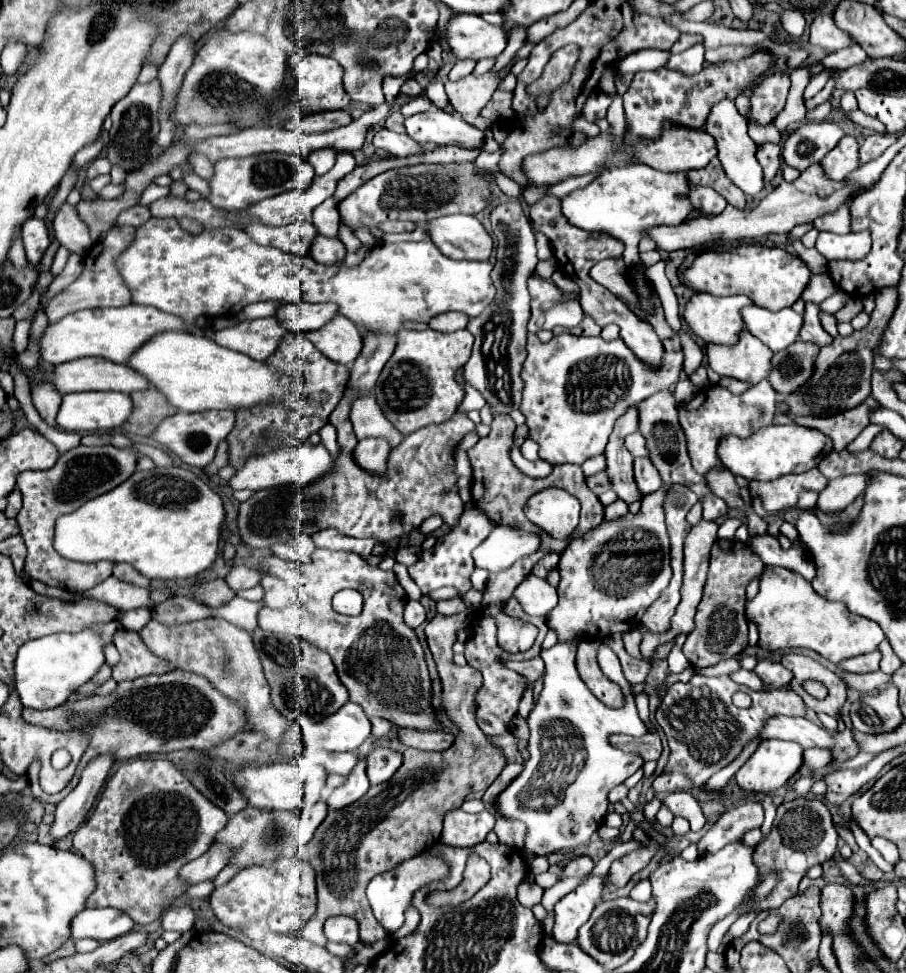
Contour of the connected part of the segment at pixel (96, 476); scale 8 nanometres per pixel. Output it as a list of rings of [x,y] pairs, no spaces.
[[[77,446],[65,454],[59,456],[57,464],[43,472],[21,472],[17,478],[17,488],[23,494],[23,508],[17,514],[17,524],[21,530],[21,536],[27,546],[27,560],[25,570],[33,580],[41,580],[49,586],[59,586],[69,592],[83,592],[105,578],[111,576],[113,562],[95,562],[95,564],[81,564],[71,562],[63,556],[59,556],[53,548],[53,530],[55,520],[63,514],[75,512],[79,506],[85,504],[85,500],[91,500],[95,496],[101,496],[121,482],[125,482],[137,466],[139,452],[135,448],[115,448],[115,446]]]

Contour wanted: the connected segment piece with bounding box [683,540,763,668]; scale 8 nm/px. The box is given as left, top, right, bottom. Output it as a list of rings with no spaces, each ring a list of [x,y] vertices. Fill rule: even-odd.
[[[717,540],[711,550],[711,566],[703,598],[695,614],[695,630],[687,636],[683,654],[695,668],[715,666],[721,660],[739,656],[747,648],[747,620],[745,620],[745,588],[753,578],[759,578],[763,562],[751,552],[747,544],[737,540]]]

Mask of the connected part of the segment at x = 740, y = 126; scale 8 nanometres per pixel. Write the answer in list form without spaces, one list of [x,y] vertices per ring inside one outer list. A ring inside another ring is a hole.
[[[725,100],[719,102],[717,106],[713,106],[711,114],[709,114],[709,122],[705,124],[705,130],[717,140],[717,148],[719,148],[719,160],[725,168],[725,174],[729,176],[729,180],[741,188],[747,196],[757,196],[763,190],[763,170],[755,158],[755,148],[757,144],[749,138],[747,134],[747,120],[737,112],[735,104]]]

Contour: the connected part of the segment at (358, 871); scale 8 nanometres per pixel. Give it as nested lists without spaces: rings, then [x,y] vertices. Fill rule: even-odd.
[[[461,612],[455,616],[435,614],[425,626],[427,644],[437,662],[437,670],[443,682],[443,704],[449,718],[457,724],[459,736],[453,746],[443,752],[419,752],[407,748],[403,752],[403,764],[383,784],[371,786],[361,802],[349,806],[349,810],[329,812],[325,822],[319,826],[313,842],[301,848],[303,858],[313,866],[317,874],[317,896],[319,906],[315,916],[305,924],[303,938],[325,946],[323,922],[335,914],[347,914],[357,918],[361,928],[361,942],[371,944],[377,938],[385,940],[389,934],[377,922],[365,896],[369,880],[397,862],[419,856],[427,848],[435,846],[441,836],[443,818],[449,810],[461,808],[465,798],[475,792],[485,792],[501,768],[505,756],[489,736],[481,734],[473,718],[473,694],[481,686],[481,674],[471,666],[457,666],[453,662],[451,646],[457,640],[457,632],[469,626],[469,614]]]

